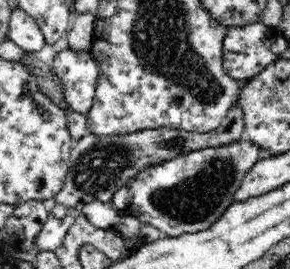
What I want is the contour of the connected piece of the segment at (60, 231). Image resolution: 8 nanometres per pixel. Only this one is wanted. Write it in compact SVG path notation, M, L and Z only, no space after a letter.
M236 100L220 126L207 133L162 128L139 130L136 133L123 135L111 134L108 137L98 137L87 133L78 141L74 141L62 190L54 197L55 206L50 210L46 224L36 237L36 249L55 252L56 248L64 242L67 230L75 218L82 214L82 208L86 204L94 201L111 202L114 193L141 170L172 160L180 154L206 147L222 146L224 143L245 138L243 114L244 111Z

